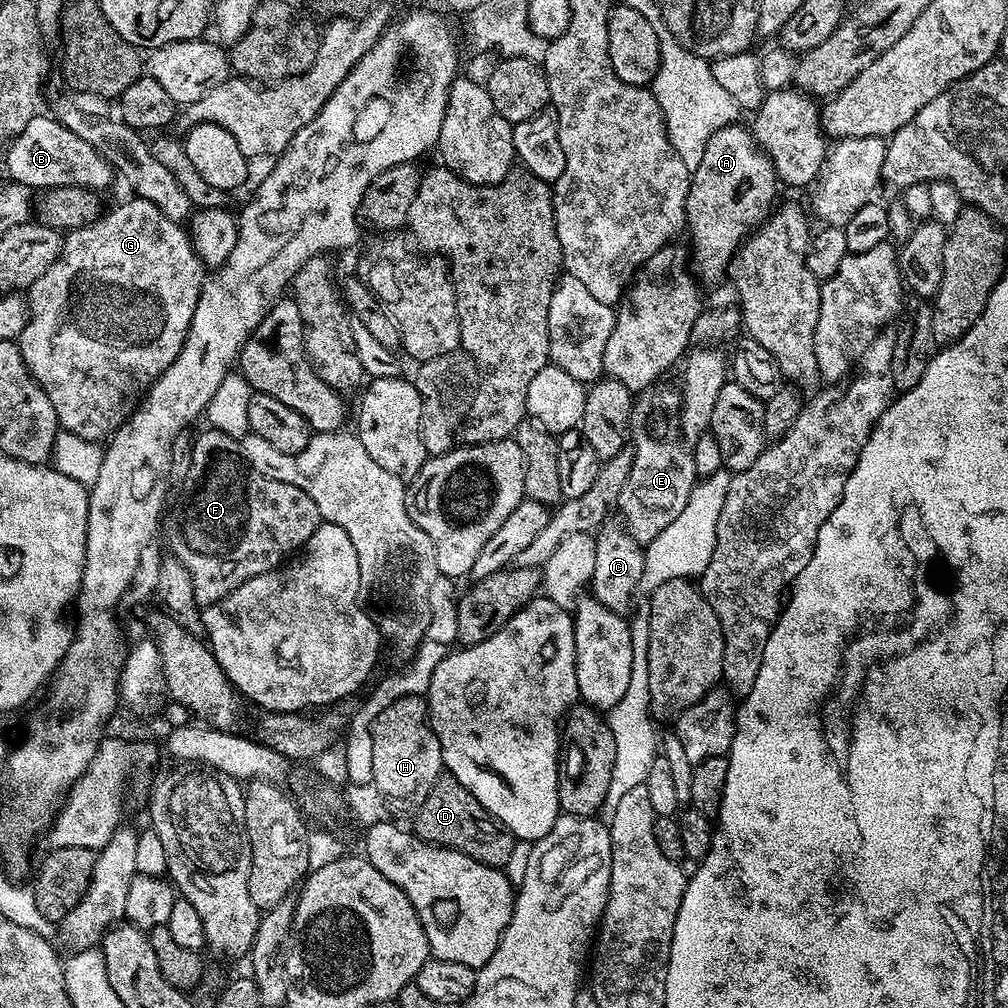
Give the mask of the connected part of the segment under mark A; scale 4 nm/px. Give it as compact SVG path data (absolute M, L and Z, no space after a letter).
M728 124L713 134L706 144L702 162L688 181L684 207L686 232L692 235L695 275L705 285L723 276L725 279L740 245L772 215L777 203L778 177L774 166L756 143L751 127L744 125L743 128L741 124Z

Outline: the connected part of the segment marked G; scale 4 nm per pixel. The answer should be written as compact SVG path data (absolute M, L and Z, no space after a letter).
M139 198L131 199L113 212L105 211L98 222L67 233L60 245L58 258L46 270L46 274L35 280L26 292L28 307L32 313L29 315L28 325L22 329L18 337L20 353L26 362L28 373L44 391L46 398L50 398L50 406L54 406L54 414L61 429L78 434L78 438L83 440L107 441L112 433L118 431L128 421L132 411L144 399L149 386L165 372L170 362L174 362L174 358L178 358L182 342L188 333L190 318L194 318L194 306L198 306L200 288L206 279L204 263L196 256L189 233L185 229L183 232L180 229L183 227L177 221L166 218L166 214L158 210L158 206Z

